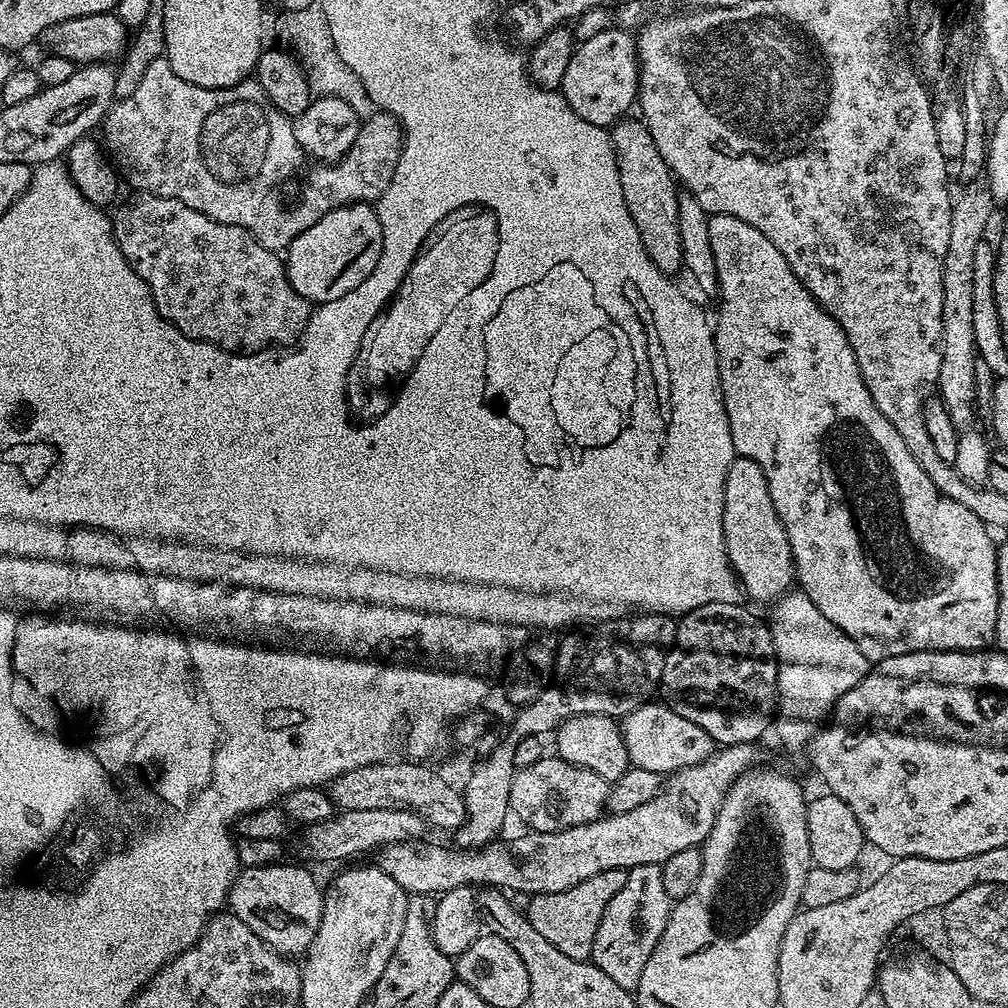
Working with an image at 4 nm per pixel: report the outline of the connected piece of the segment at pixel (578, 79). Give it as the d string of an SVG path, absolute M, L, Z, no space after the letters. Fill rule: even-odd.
M616 27L604 28L594 38L575 45L570 66L558 89L568 108L590 126L611 129L621 118L633 111L640 90L640 56L636 52L636 37Z

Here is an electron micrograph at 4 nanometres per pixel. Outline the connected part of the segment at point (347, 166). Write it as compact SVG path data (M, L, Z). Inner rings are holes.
M159 58L151 62L146 69L146 74L143 75L142 82L135 89L132 97L122 98L113 103L112 107L108 109L108 115L104 117L103 132L105 138L108 139L108 144L106 143L107 151L110 153L111 159L118 165L119 175L123 177L126 184L126 179L128 179L128 184L132 187L132 190L149 192L150 194L158 194L162 198L174 198L178 202L186 202L186 206L206 214L211 220L217 220L223 224L242 226L259 244L273 250L287 249L288 245L294 242L294 238L298 238L298 234L302 234L302 230L310 230L310 226L314 226L314 222L318 222L318 218L330 214L330 210L341 208L347 204L367 204L379 201L380 195L386 190L386 186L390 186L390 178L394 178L394 170L398 166L398 158L404 148L404 130L398 121L389 112L373 111L372 115L361 123L358 138L354 138L354 146L350 146L348 153L341 160L335 162L317 163L315 165L316 169L304 180L304 189L300 192L300 201L293 208L283 208L280 205L280 187L299 170L300 163L305 163L306 160L304 149L298 146L298 142L294 138L294 126L290 117L282 114L282 110L278 110L278 106L274 106L274 102L270 102L266 90L262 90L262 86L257 84L255 79L246 79L240 84L235 84L229 88L194 86L194 82L186 82L186 78L178 78L178 74L174 74L174 70L166 58Z

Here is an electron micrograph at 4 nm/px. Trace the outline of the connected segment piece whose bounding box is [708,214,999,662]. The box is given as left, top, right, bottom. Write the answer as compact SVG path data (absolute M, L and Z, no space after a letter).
M712 214L708 220L710 245L714 252L714 262L717 263L717 278L720 283L720 313L714 316L714 335L726 418L730 422L730 434L737 453L758 462L758 466L762 466L762 474L766 474L774 510L790 542L792 565L796 568L794 580L799 591L805 592L810 602L814 602L814 606L818 606L818 610L822 610L822 614L826 614L826 618L830 618L830 622L834 622L838 630L851 638L854 646L862 650L869 662L879 662L915 652L975 652L987 649L995 637L999 606L999 586L996 581L998 544L997 541L992 541L993 533L988 525L974 518L974 514L970 514L966 506L942 495L934 482L926 478L926 470L918 466L902 434L898 434L898 430L894 430L894 426L886 422L882 410L874 406L874 398L870 398L870 390L866 390L866 382L858 370L858 362L846 334L840 329L838 322L834 322L832 315L804 289L802 282L798 282L794 270L790 270L778 246L774 246L774 242L770 242L770 238L766 238L766 234L762 234L757 228L733 216Z

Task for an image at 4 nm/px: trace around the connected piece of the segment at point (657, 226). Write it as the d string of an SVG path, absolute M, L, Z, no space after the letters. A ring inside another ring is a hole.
M621 119L610 132L612 147L616 149L616 163L620 165L622 198L626 198L626 210L630 210L634 226L638 226L650 262L658 266L663 276L672 278L684 267L681 231L678 230L678 181L666 166L662 154L658 154L658 146L648 133L647 124L632 119Z

